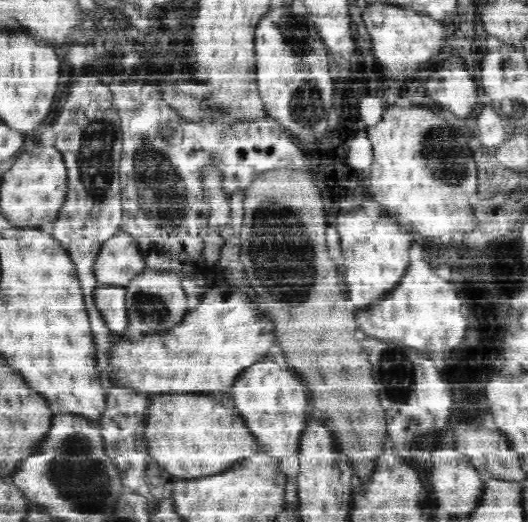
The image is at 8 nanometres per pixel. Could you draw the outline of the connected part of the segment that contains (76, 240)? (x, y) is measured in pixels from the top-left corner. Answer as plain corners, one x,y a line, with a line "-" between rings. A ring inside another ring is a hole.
81,77
69,91
63,109
53,123
57,133
57,147
61,149
68,167
68,194
63,209
54,223
54,235
63,247
72,255
77,266
77,275
82,285
85,305
91,317
97,361
101,367
107,367
109,357
121,336
105,325
105,318
95,303
97,281
95,264
103,243
117,231
121,223
120,175
119,166
122,157
123,130
119,127
119,113
113,107
113,97
107,83
101,83
97,77
-
93,139
94,149
89,149

